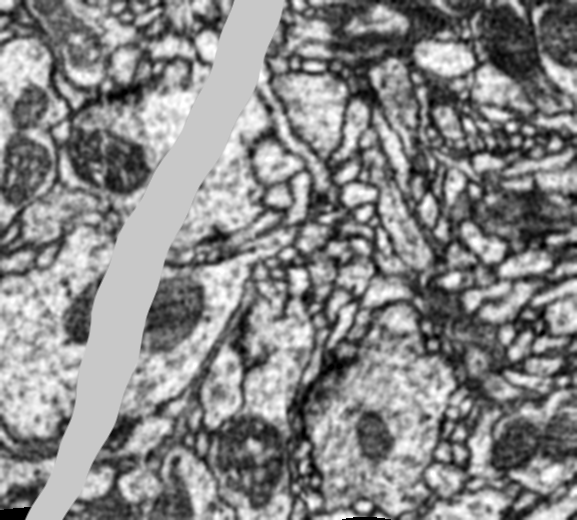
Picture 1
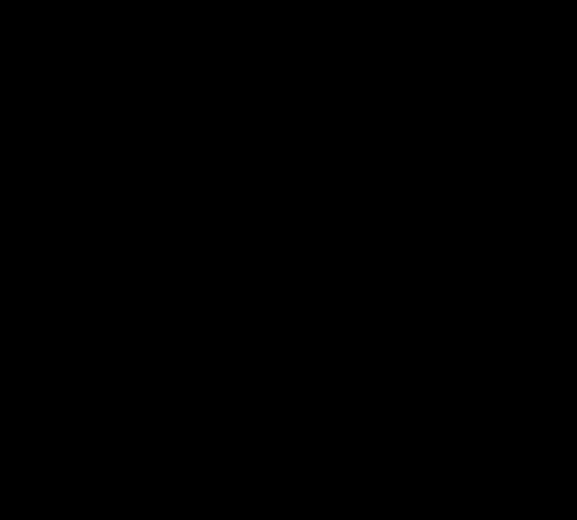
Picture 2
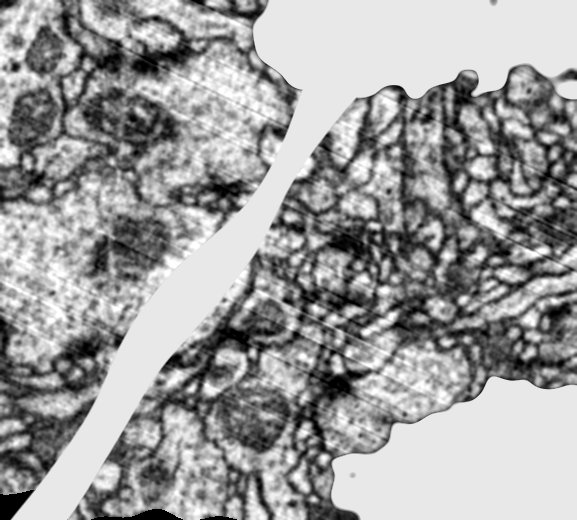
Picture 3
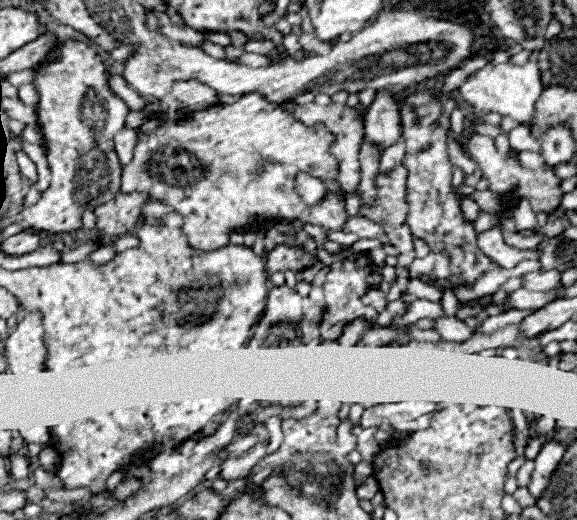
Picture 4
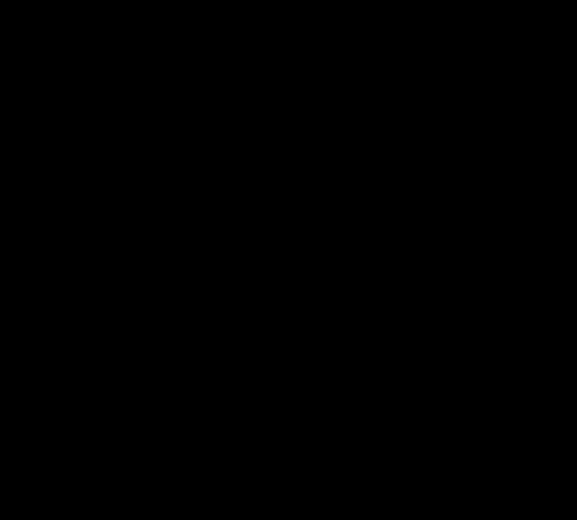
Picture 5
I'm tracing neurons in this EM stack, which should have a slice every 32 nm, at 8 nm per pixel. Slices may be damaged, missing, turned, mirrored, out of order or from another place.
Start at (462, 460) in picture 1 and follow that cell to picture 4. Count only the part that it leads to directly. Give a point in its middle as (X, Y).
(522, 496)

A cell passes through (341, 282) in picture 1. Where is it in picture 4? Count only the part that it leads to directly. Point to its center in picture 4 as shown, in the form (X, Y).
(375, 298)

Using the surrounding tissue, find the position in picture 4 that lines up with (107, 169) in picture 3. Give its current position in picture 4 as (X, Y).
(161, 218)

